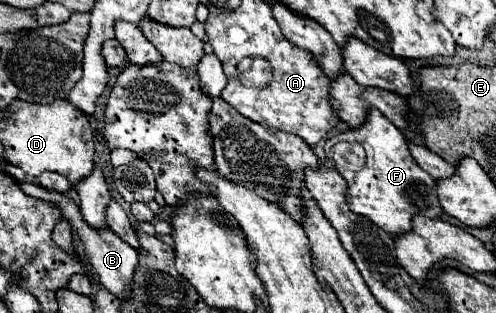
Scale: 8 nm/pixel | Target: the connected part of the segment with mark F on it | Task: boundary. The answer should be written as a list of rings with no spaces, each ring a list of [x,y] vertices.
[[[371,109],[363,125],[337,133],[325,141],[325,153],[331,153],[331,147],[339,141],[357,141],[367,153],[367,163],[358,172],[339,170],[347,181],[347,205],[355,213],[363,213],[375,225],[387,233],[405,233],[411,231],[411,217],[423,213],[427,217],[441,217],[443,209],[437,201],[435,181],[427,175],[411,157],[407,139],[379,109]]]

